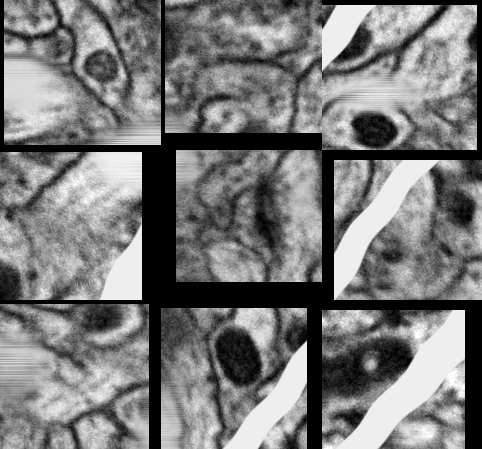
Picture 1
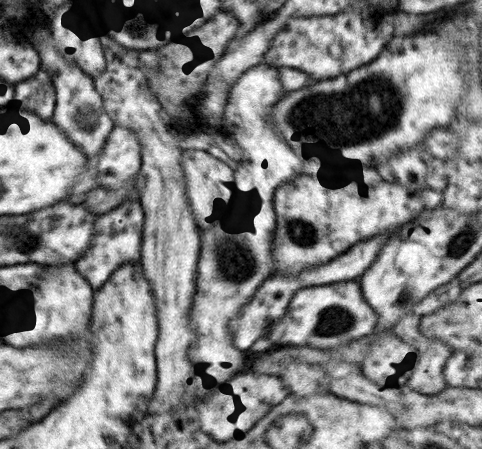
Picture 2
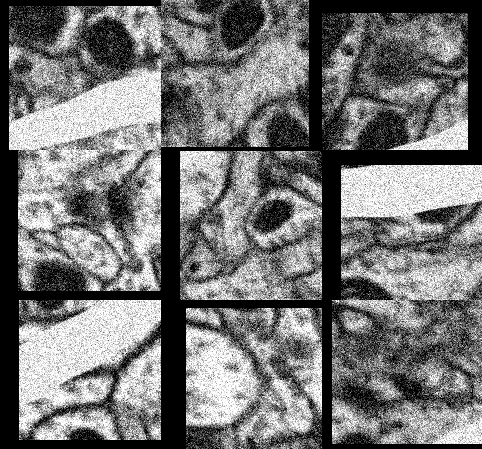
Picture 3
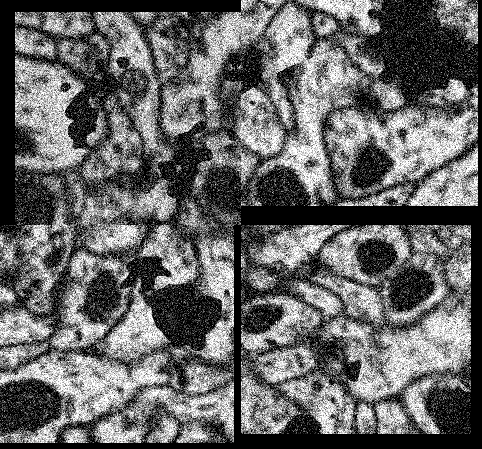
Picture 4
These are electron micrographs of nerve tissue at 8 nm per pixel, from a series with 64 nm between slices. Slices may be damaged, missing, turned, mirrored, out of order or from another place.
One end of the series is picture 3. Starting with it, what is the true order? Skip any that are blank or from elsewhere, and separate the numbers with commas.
3, 4, 1, 2

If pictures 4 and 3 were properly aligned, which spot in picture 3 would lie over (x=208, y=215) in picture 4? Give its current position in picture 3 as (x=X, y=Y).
(x=19, y=40)

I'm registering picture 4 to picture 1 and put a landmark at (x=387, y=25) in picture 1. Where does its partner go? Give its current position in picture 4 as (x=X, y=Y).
(x=410, y=155)

